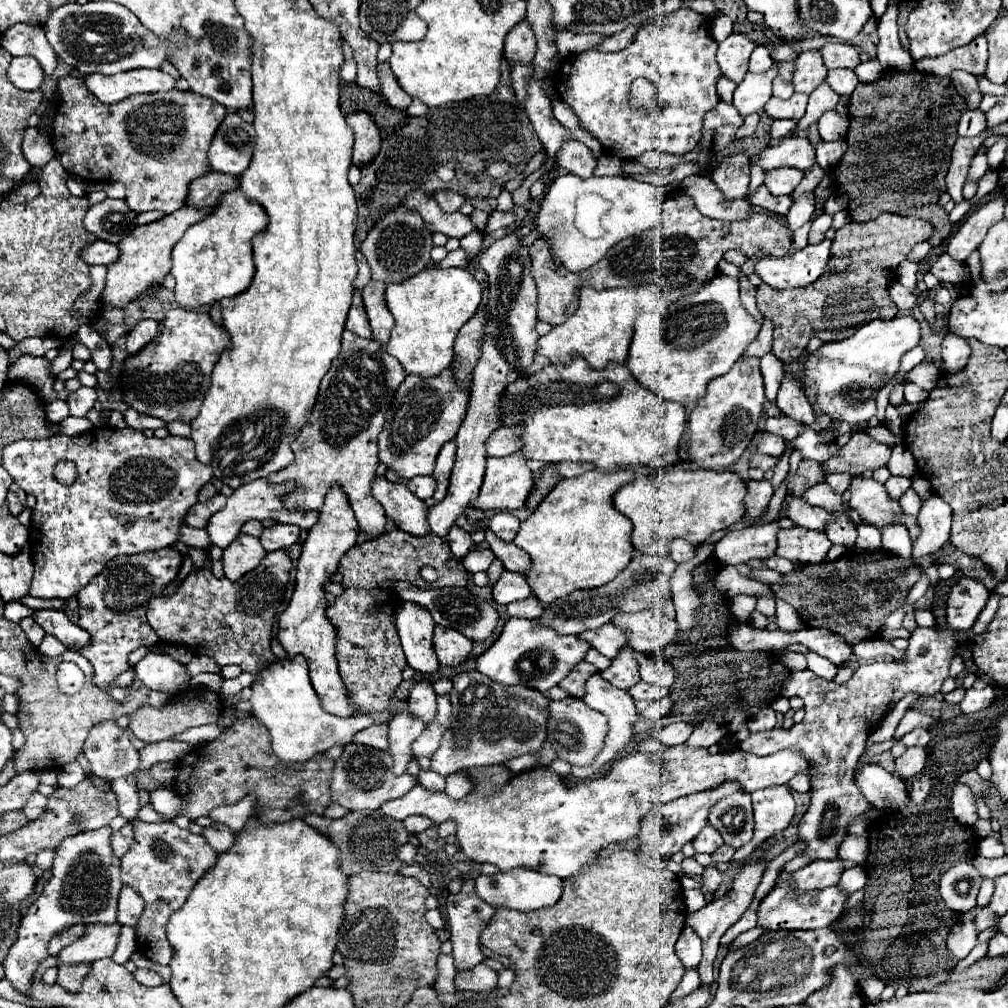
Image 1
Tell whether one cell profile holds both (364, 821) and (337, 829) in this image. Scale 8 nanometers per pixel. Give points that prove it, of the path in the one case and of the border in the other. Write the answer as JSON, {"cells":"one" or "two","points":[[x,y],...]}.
{"cells":"one","points":[[350,825]]}

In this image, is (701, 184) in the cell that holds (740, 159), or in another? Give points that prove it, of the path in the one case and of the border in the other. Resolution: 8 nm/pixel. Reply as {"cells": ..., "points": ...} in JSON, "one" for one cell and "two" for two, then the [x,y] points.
{"cells":"two","points":[[708,172],[712,182],[714,182],[726,200],[734,201],[745,198]]}

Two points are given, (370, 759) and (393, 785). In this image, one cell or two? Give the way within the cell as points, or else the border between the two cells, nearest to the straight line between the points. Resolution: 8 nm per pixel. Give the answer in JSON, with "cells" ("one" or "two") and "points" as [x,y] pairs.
{"cells":"one","points":[[379,775]]}

